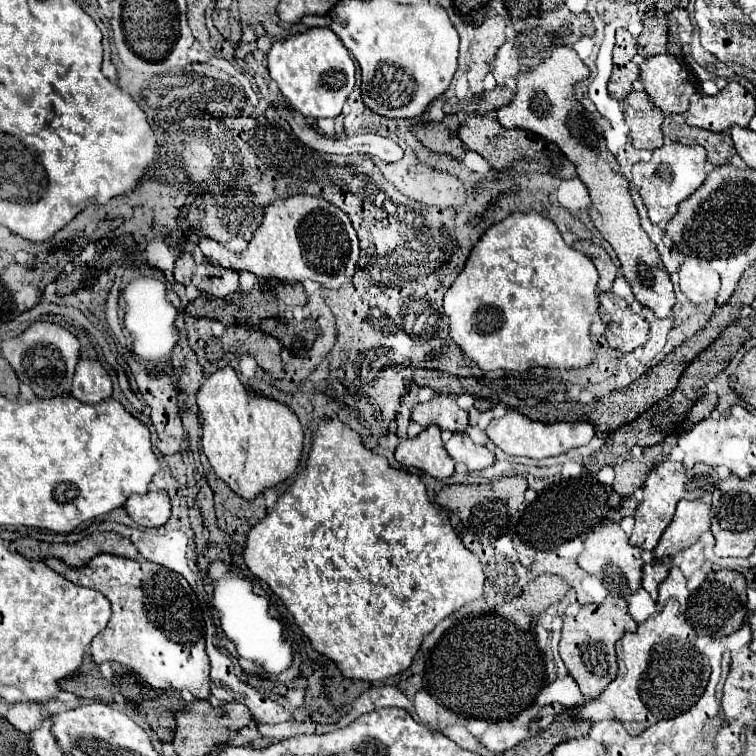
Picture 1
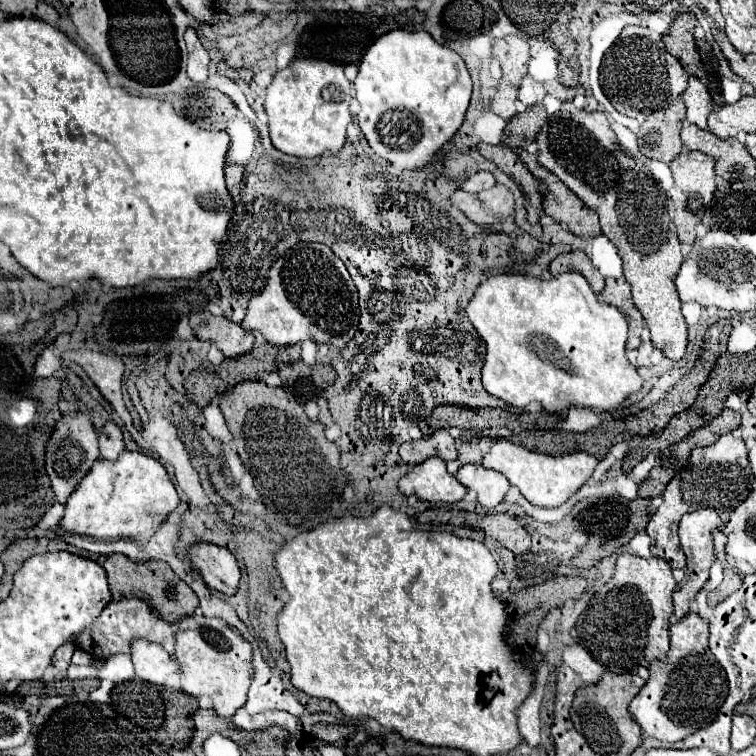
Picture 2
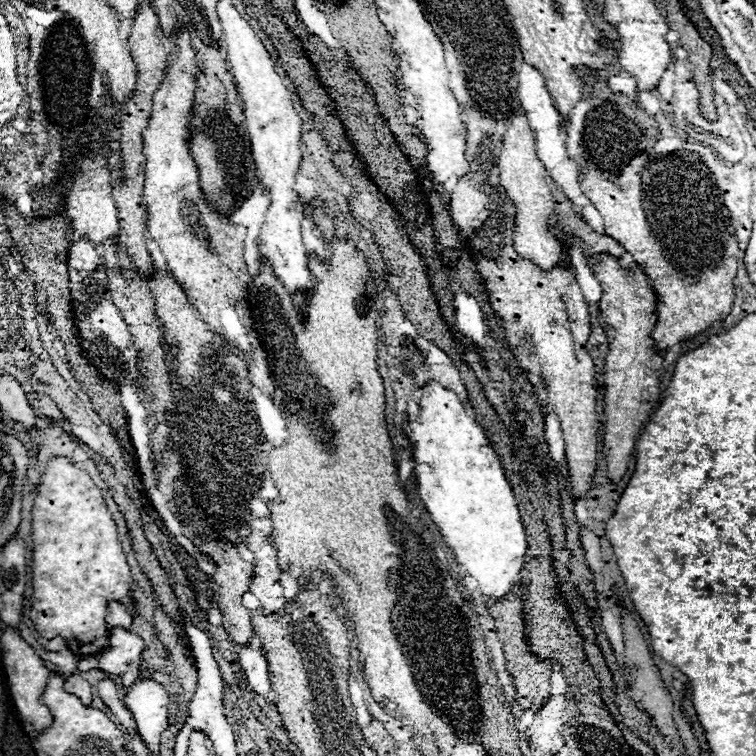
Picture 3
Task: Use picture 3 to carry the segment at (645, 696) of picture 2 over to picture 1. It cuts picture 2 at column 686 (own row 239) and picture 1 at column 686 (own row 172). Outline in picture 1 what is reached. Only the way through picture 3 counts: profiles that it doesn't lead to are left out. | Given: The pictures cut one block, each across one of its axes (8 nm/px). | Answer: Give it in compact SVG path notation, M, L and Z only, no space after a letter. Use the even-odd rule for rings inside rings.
M674 566L662 582L656 612L638 626L634 634L624 634L616 646L618 676L602 692L600 698L588 700L580 708L572 708L570 716L576 720L618 720L630 734L640 734L652 724L668 718L676 718L688 712L704 694L710 678L710 662L694 646L696 632L686 620L690 592L686 578L678 566Z

